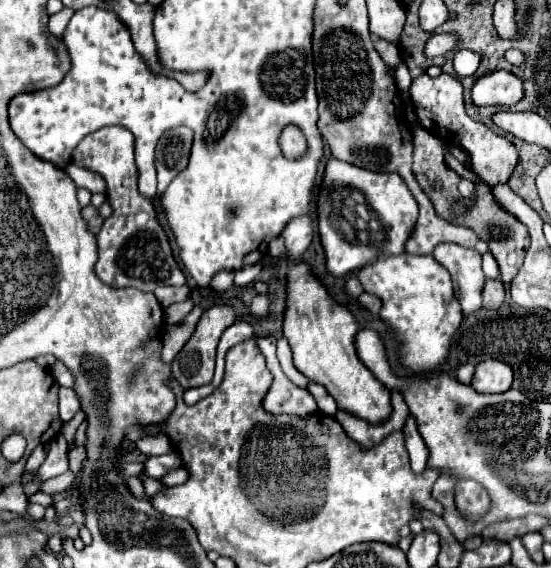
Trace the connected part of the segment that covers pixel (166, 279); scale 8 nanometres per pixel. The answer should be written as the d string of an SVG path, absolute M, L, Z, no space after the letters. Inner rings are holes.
M106 126L82 138L72 154L72 162L80 168L102 174L106 180L106 198L112 204L112 216L104 220L98 232L98 262L96 274L102 282L114 288L138 288L154 292L158 286L182 286L186 276L174 260L168 236L158 222L158 208L154 198L140 196L136 188L134 136L126 128Z

